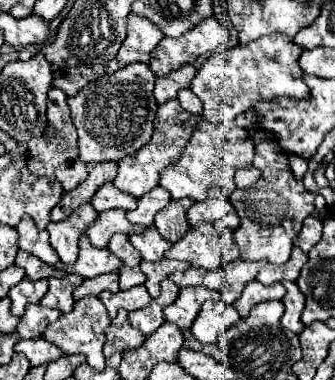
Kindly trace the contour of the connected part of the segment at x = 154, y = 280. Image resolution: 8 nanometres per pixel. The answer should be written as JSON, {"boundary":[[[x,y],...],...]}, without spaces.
{"boundary":[[[162,259],[160,263],[142,261],[140,265],[142,265],[142,273],[146,275],[144,287],[148,289],[148,293],[150,293],[152,297],[158,297],[158,295],[160,295],[160,281],[166,279],[170,273],[190,269],[190,265],[188,265],[186,261],[172,261],[172,259]]]}

